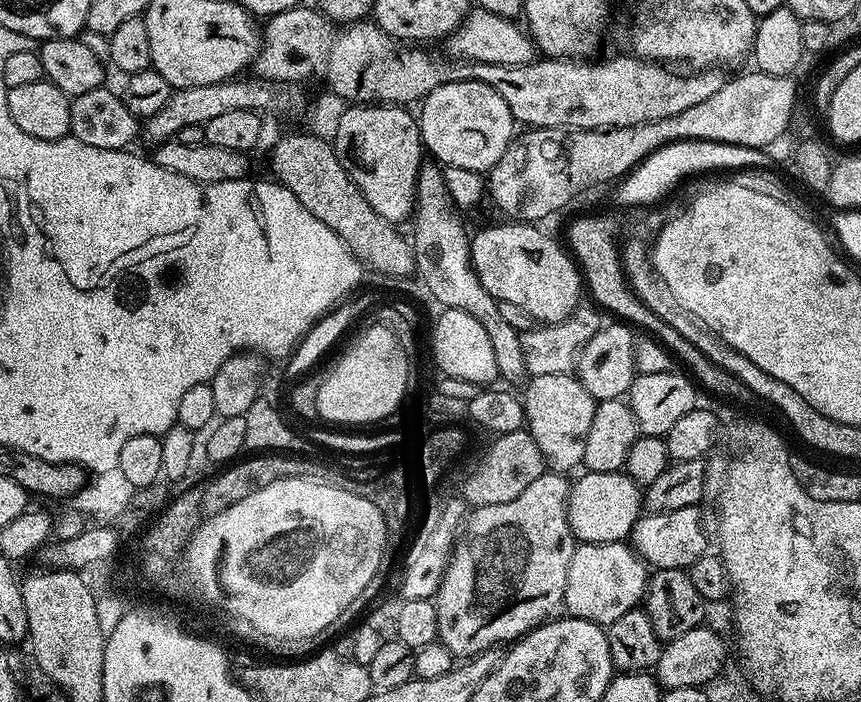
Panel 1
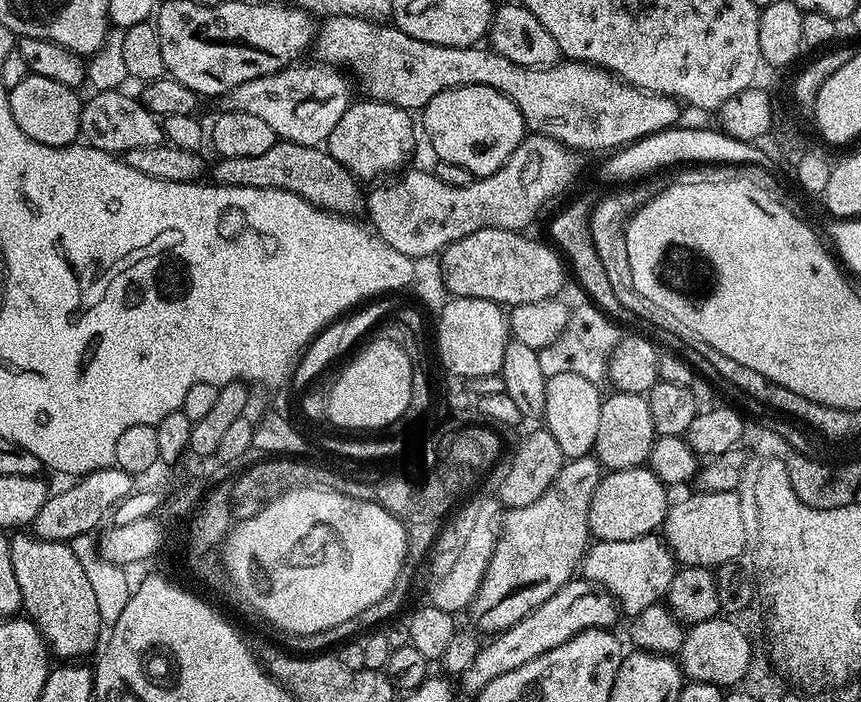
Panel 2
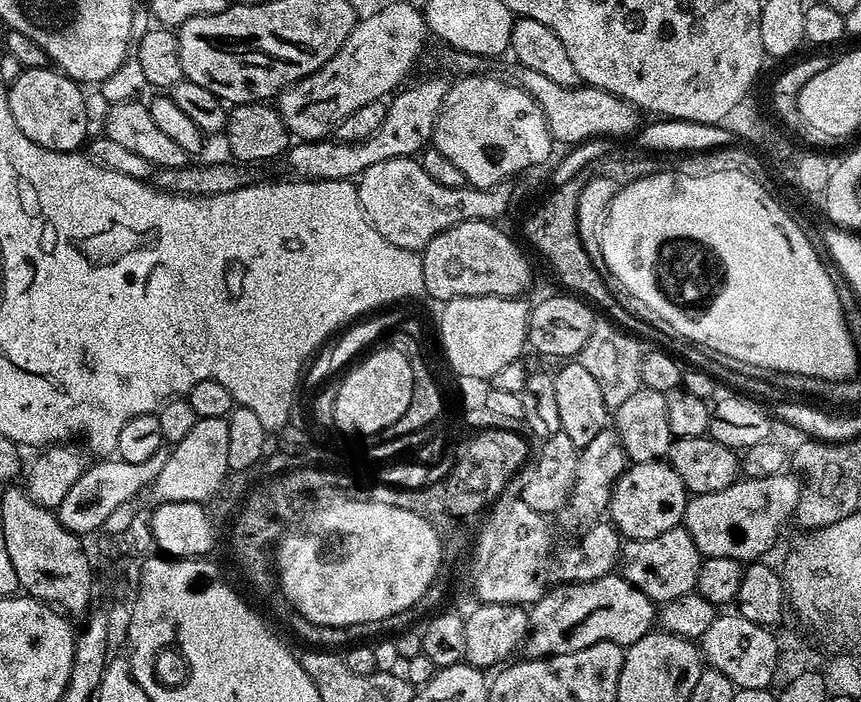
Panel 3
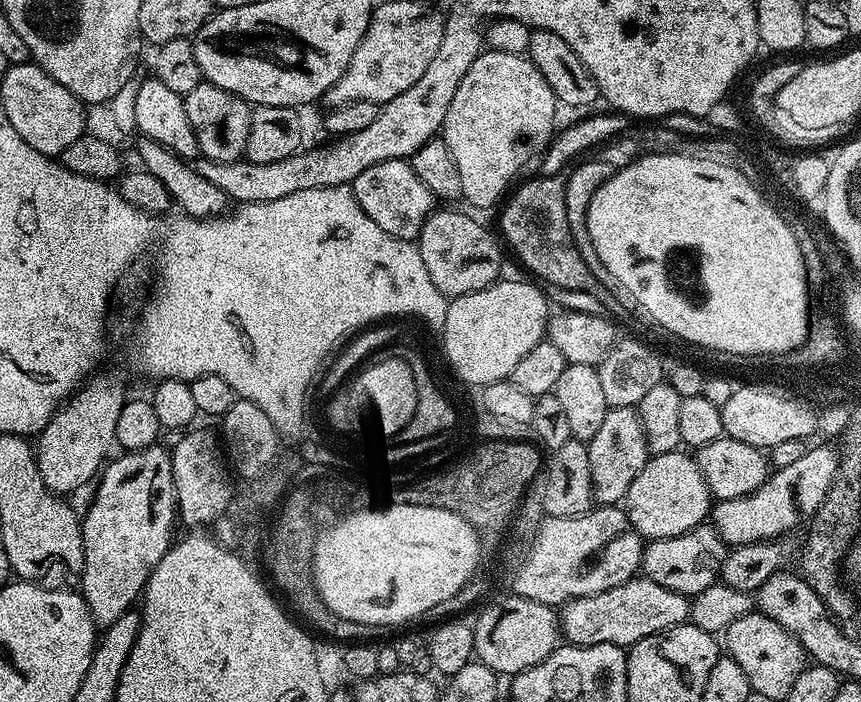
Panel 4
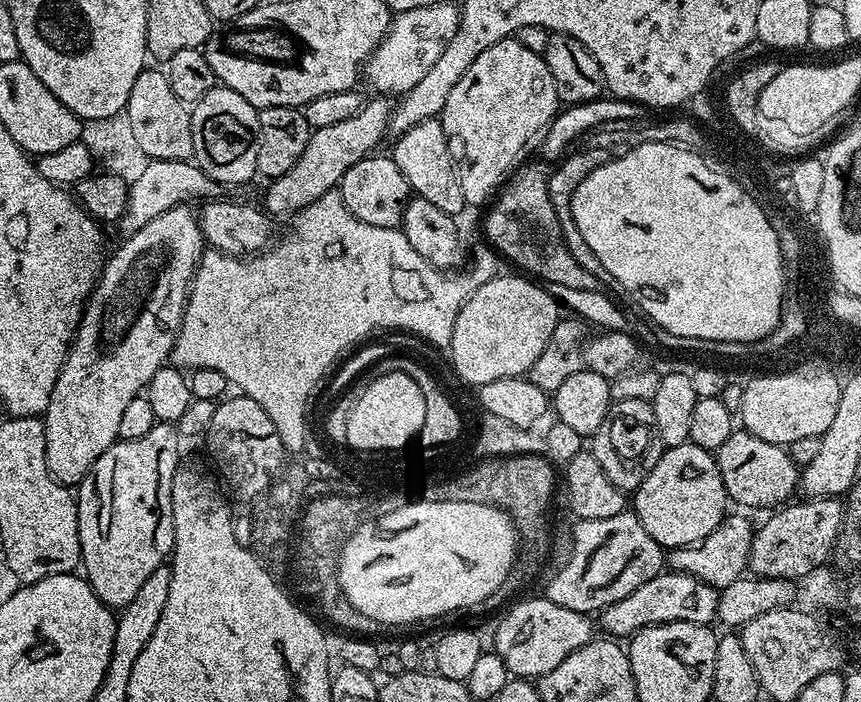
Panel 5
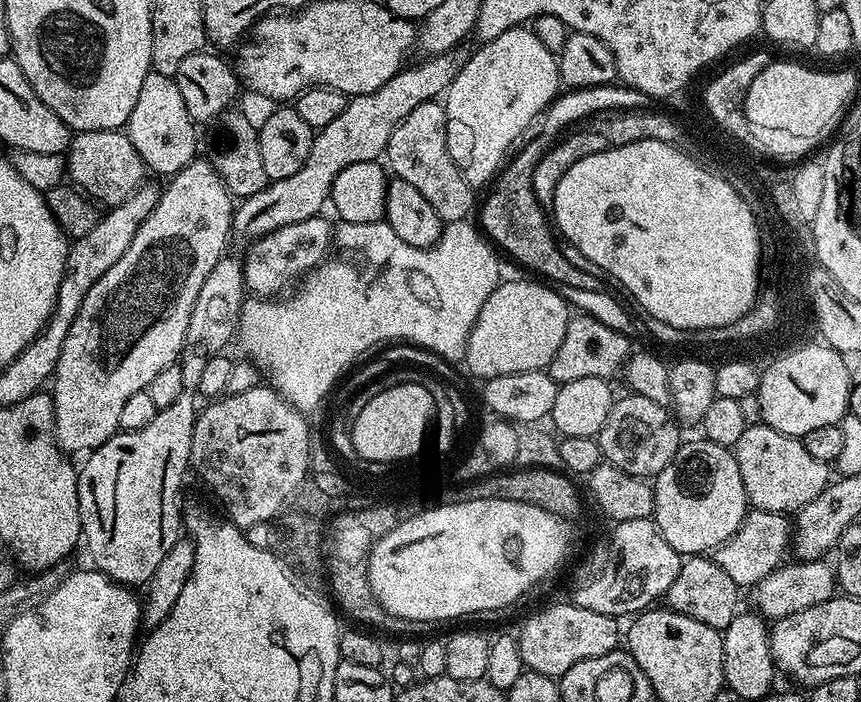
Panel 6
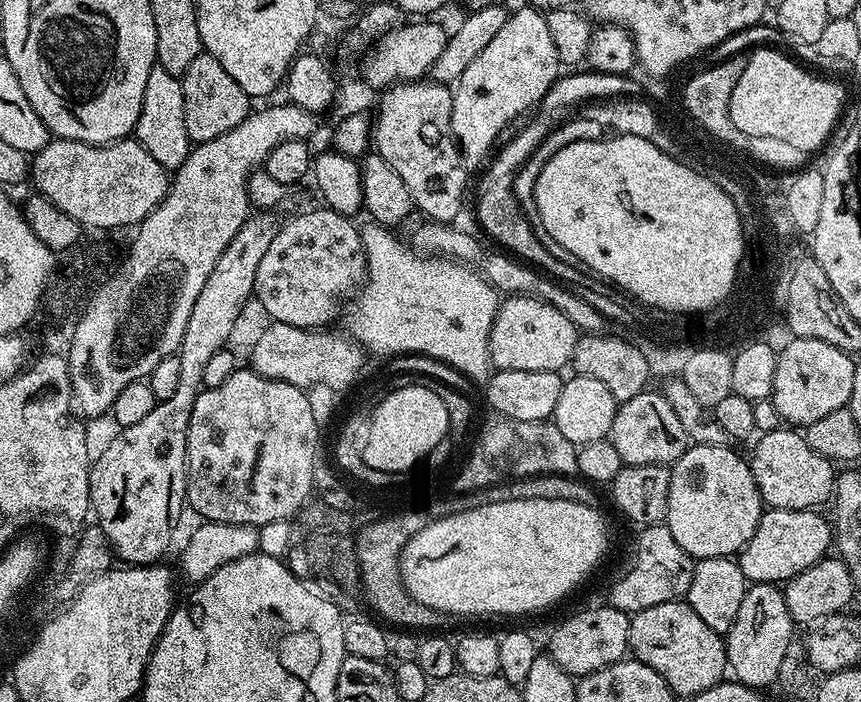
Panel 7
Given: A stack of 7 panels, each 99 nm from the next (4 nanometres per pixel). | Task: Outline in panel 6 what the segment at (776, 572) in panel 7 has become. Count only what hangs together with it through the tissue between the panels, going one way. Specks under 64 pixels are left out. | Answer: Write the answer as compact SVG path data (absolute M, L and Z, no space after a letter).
M752 508L744 515L742 526L738 526L736 533L715 549L715 562L722 566L722 570L726 570L726 574L730 574L730 579L736 583L737 588L751 589L752 585L762 582L766 574L785 563L787 556L784 555L787 552L789 555L792 543L792 529L793 525L787 515Z

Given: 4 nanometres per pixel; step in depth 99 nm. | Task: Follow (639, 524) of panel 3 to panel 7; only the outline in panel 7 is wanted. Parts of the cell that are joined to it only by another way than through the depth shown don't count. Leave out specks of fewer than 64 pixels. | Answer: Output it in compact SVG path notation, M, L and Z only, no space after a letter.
M693 443L677 460L670 465L670 494L668 495L668 514L666 523L674 542L686 550L686 554L696 560L735 557L740 549L754 538L762 511L760 491L754 482L752 465L735 452L728 444L706 445Z

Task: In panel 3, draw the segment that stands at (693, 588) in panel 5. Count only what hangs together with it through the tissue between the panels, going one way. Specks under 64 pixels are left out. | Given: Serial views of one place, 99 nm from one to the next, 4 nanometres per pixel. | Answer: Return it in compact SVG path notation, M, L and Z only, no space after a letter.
M609 574L590 582L557 584L537 604L531 605L528 639L522 645L522 652L525 657L540 660L544 656L574 654L574 650L586 650L586 646L598 642L627 646L653 631L657 620L656 601L646 598L623 575Z

